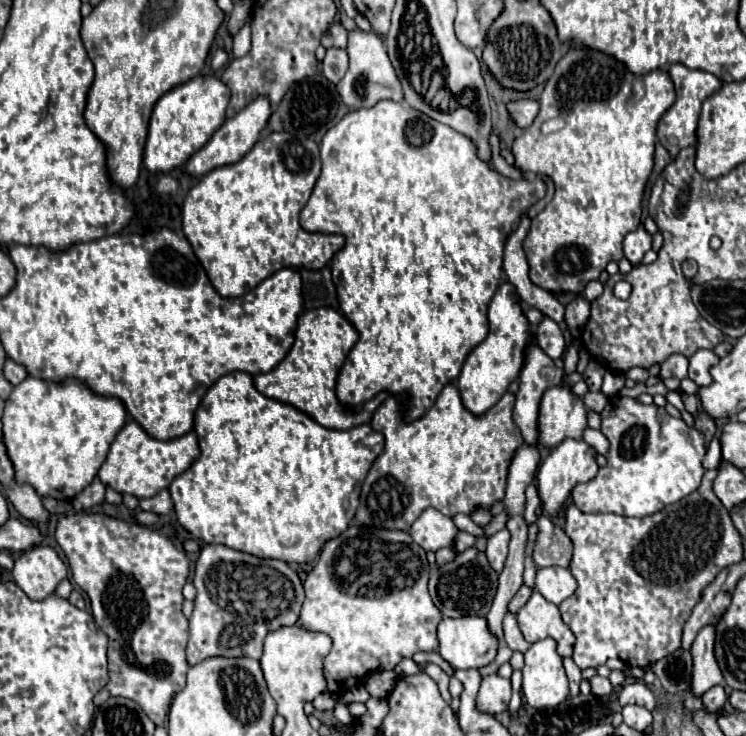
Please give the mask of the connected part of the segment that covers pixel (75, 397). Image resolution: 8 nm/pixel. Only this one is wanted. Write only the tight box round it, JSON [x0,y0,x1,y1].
[2,376,128,500]

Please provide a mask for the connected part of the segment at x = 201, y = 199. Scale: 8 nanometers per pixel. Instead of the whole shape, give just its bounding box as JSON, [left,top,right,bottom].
[182,132,344,298]

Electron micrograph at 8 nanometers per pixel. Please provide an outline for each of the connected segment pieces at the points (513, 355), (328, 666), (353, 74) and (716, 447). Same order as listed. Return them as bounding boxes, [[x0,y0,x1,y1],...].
[[456,282,530,416],[300,526,442,694],[338,30,404,110],[704,438,722,468]]

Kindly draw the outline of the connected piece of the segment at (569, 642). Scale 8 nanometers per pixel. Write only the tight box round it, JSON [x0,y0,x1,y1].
[518,592,574,656]

